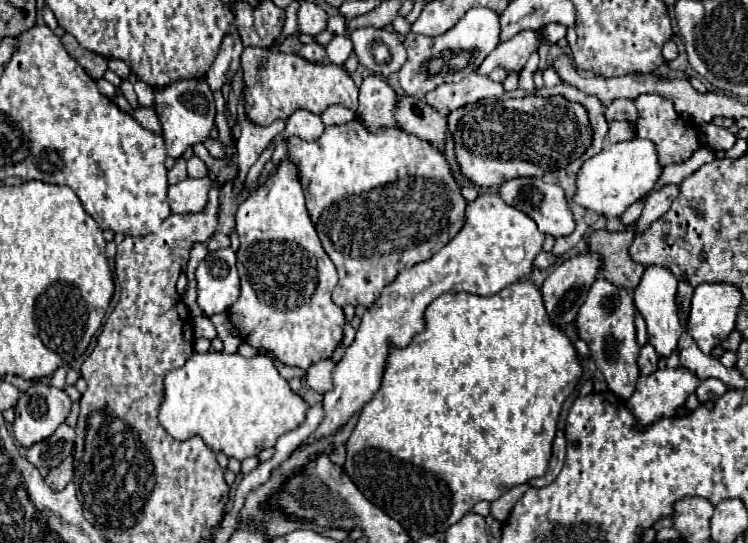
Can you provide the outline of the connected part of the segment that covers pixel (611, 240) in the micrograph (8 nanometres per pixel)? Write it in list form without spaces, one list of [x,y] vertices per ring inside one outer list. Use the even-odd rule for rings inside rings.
[[[594,231],[590,235],[590,251],[596,251],[604,257],[602,275],[616,287],[634,291],[644,275],[644,265],[632,261],[628,249],[634,241],[632,231]]]

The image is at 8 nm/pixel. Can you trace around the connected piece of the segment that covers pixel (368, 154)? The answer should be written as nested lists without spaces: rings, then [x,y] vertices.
[[[354,119],[344,125],[326,127],[314,141],[288,137],[288,155],[300,167],[308,213],[316,225],[324,251],[338,269],[340,281],[332,293],[332,301],[338,307],[370,307],[402,267],[412,267],[436,255],[464,225],[468,203],[462,197],[462,185],[454,179],[442,151],[398,127],[368,133],[362,123]]]

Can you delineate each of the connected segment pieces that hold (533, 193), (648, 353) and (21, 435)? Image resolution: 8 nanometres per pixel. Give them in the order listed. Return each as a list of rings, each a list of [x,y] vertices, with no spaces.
[[[520,177],[520,179],[510,179],[506,181],[502,187],[500,187],[500,195],[502,199],[512,205],[512,207],[518,207],[522,209],[526,215],[530,215],[538,229],[546,235],[552,235],[552,237],[566,237],[574,231],[576,227],[576,221],[574,221],[574,215],[568,207],[568,199],[566,199],[566,193],[560,185],[548,185],[544,183],[542,179],[534,179],[534,177]]]
[[[648,343],[640,349],[640,355],[638,355],[638,367],[640,367],[640,375],[652,375],[656,369],[658,369],[658,355],[654,351],[654,347]]]
[[[36,383],[24,391],[14,407],[16,419],[12,425],[16,441],[28,449],[30,445],[50,437],[70,413],[70,397],[52,385]]]

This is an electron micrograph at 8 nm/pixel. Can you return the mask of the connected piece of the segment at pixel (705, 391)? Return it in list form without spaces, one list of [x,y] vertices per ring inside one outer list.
[[[704,379],[704,381],[700,381],[696,395],[698,395],[700,403],[708,403],[708,401],[720,399],[726,391],[728,391],[728,387],[720,379]]]

